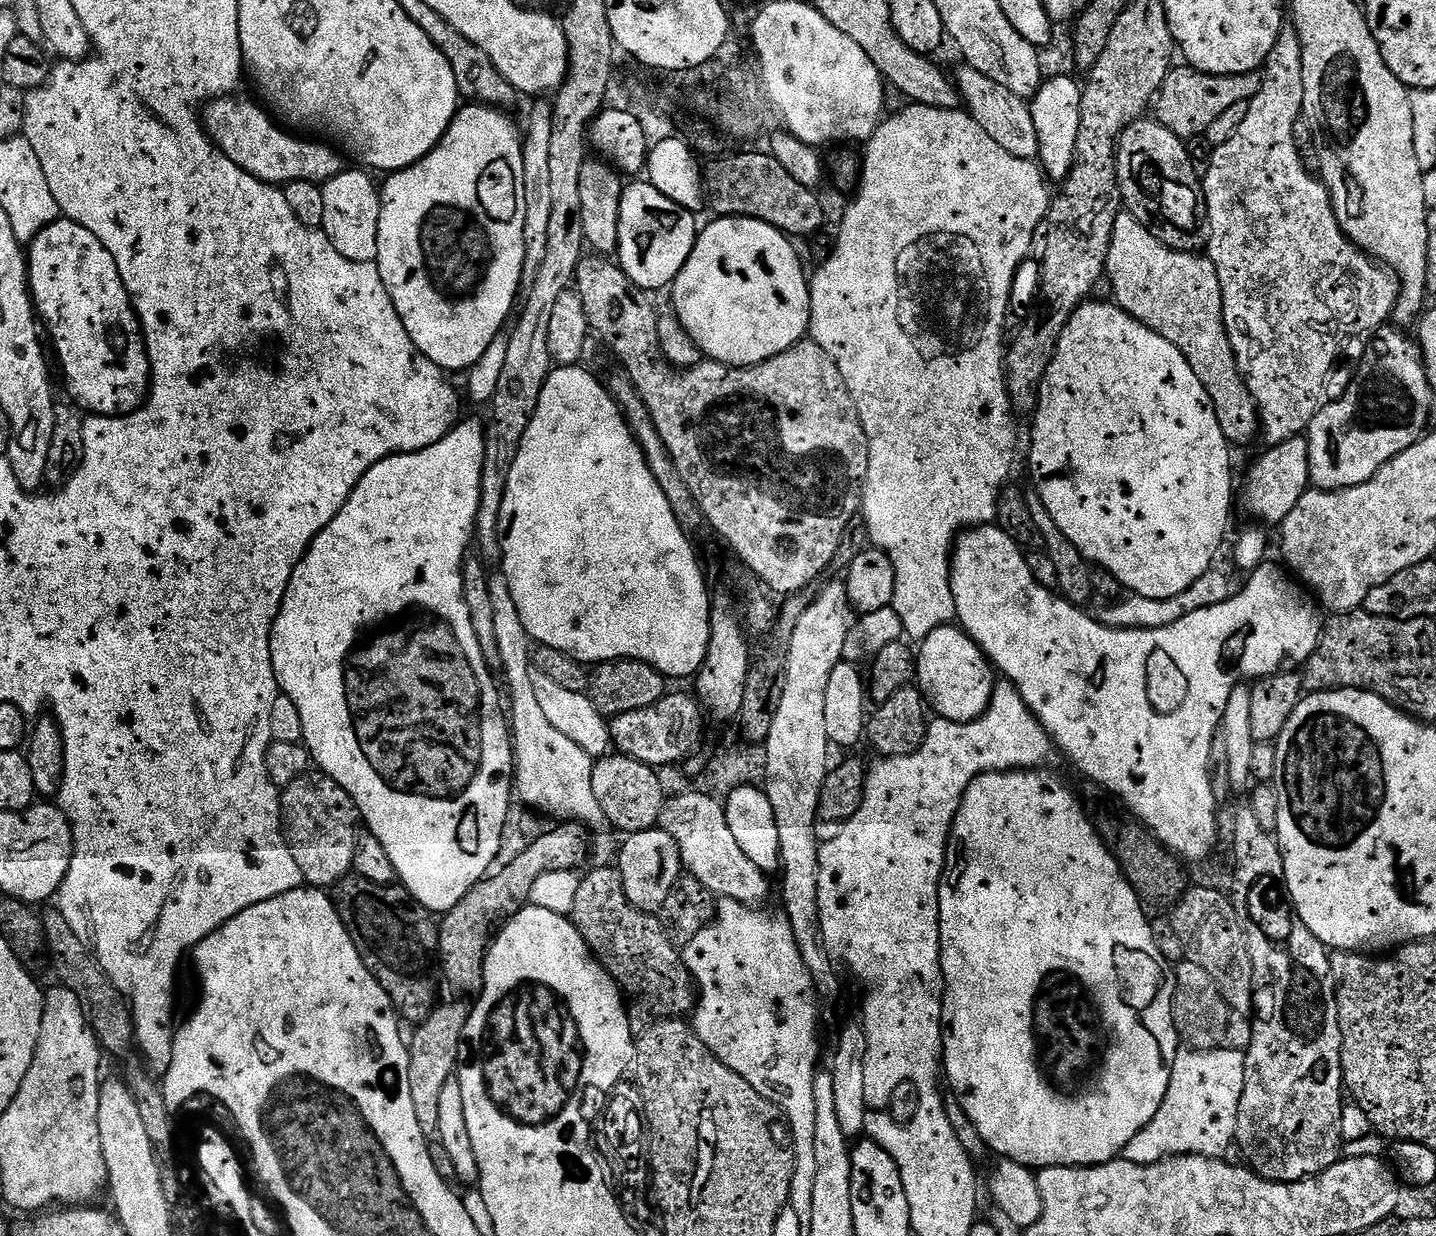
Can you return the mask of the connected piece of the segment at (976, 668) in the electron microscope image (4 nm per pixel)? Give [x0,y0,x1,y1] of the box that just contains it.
[915,626,998,724]

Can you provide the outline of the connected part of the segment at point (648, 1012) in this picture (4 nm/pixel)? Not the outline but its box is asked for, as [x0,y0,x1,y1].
[570,866,698,1033]

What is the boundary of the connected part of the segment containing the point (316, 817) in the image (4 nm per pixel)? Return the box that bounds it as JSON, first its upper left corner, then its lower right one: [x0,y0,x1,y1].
[280,770,362,890]

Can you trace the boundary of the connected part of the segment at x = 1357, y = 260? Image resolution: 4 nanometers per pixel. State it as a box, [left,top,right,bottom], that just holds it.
[1202,26,1400,446]

